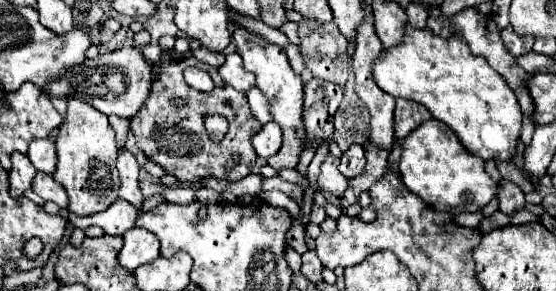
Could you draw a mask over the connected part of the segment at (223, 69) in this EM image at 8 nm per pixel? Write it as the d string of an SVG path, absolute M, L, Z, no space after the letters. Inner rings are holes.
M238 52L234 54L226 54L224 64L218 68L220 76L224 82L228 82L232 88L240 90L240 92L248 92L254 86L254 74L246 72L242 66L242 58Z

